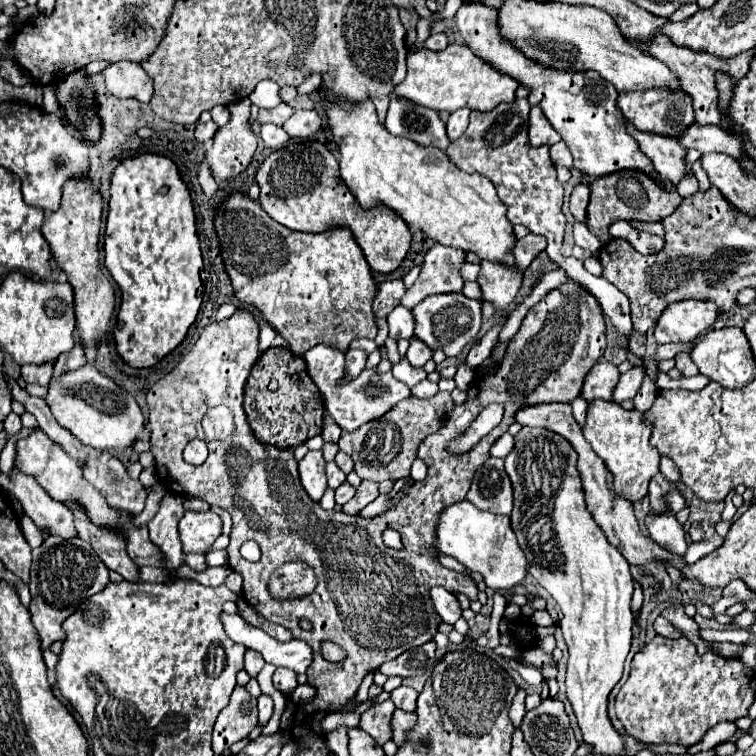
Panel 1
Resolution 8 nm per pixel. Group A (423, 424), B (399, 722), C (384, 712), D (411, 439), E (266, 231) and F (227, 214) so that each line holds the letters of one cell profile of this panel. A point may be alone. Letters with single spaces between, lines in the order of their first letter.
A D
B
C
E F

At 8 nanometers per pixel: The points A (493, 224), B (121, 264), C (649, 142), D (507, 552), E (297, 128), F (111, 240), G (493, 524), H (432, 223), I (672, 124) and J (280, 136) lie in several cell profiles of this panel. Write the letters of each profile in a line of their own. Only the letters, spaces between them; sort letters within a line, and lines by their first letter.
A H
B F
C
D G
E
I
J

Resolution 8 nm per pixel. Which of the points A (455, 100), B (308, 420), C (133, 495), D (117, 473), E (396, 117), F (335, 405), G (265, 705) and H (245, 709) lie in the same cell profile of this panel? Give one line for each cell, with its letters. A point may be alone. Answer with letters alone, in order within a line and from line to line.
A
B
C D
E
F
G
H

